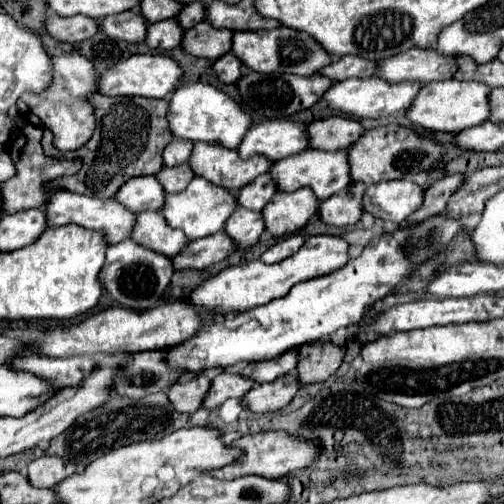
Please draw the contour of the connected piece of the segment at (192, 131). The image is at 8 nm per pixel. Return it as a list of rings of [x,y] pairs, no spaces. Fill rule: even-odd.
[[[192,83],[192,89],[176,89],[172,93],[172,99],[168,101],[168,113],[166,113],[170,131],[178,139],[186,141],[204,141],[204,143],[218,143],[226,149],[236,149],[242,141],[244,133],[250,127],[250,117],[246,111],[240,109],[240,105],[228,97],[226,93],[214,89],[206,83]]]

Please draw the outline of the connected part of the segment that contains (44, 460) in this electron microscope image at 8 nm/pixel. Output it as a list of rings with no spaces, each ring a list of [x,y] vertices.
[[[42,455],[28,463],[28,479],[34,487],[56,487],[72,473],[76,473],[76,463],[56,455]]]

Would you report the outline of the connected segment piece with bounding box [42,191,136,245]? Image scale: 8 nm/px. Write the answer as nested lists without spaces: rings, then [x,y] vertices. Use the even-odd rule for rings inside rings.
[[[54,191],[48,201],[42,207],[44,215],[46,215],[46,225],[48,227],[60,227],[60,225],[80,225],[84,229],[92,229],[104,235],[104,239],[108,241],[108,245],[116,245],[120,241],[124,241],[134,225],[134,213],[130,213],[128,209],[124,209],[120,203],[116,203],[114,199],[96,199],[96,197],[86,197],[86,195],[76,195],[70,191]]]

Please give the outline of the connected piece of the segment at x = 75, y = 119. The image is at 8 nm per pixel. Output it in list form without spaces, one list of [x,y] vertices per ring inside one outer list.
[[[62,53],[50,57],[52,61],[52,83],[42,93],[22,93],[18,99],[18,113],[24,121],[36,127],[48,127],[54,133],[54,147],[58,151],[80,149],[94,133],[94,113],[86,101],[88,93],[96,91],[96,73],[92,63],[80,53]]]

